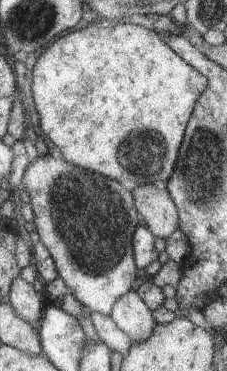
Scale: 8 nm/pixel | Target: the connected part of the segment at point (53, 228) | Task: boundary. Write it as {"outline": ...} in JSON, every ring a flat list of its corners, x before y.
{"outline":[[55,152,30,161,23,176,24,189,30,195,39,240,52,255,59,277,88,312,109,315,114,303,124,296,136,280,133,257,133,234,141,216,136,210,133,194,116,180,83,169,59,157]]}

